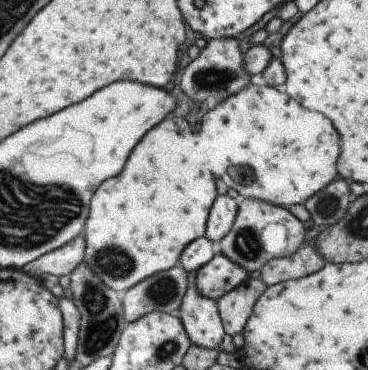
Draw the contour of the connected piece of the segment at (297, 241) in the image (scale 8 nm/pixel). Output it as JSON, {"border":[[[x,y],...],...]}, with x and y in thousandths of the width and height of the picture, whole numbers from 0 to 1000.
{"border":[[[649,535],[636,600],[592,659],[590,678],[671,738],[707,730],[734,700],[788,692],[826,654],[826,611],[780,562],[707,538]]]}

